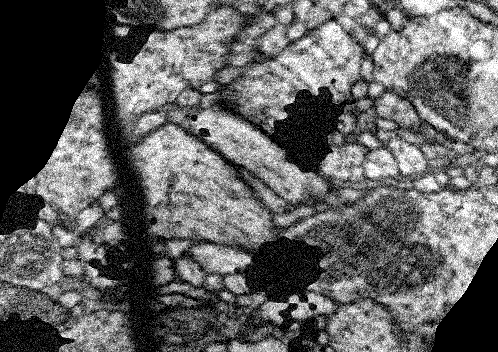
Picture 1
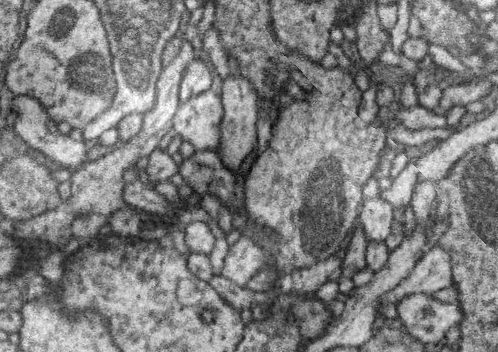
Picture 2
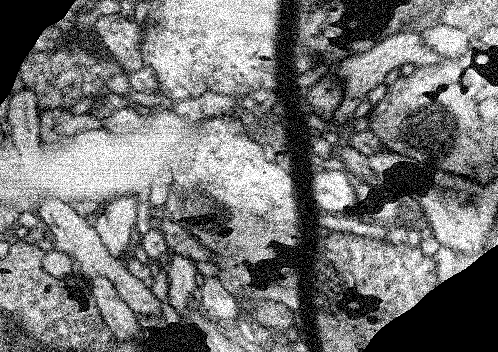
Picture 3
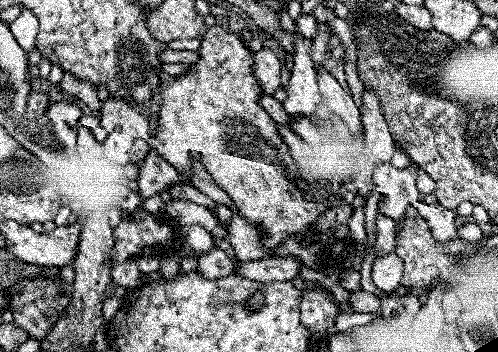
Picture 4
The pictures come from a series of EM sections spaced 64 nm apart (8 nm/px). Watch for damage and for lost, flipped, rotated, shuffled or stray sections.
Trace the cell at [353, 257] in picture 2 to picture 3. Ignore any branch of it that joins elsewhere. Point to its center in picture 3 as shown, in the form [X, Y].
[182, 245]

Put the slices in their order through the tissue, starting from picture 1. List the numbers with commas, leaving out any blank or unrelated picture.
1, 3, 4, 2

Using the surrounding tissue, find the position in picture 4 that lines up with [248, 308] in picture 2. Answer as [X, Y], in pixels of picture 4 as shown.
[290, 272]

